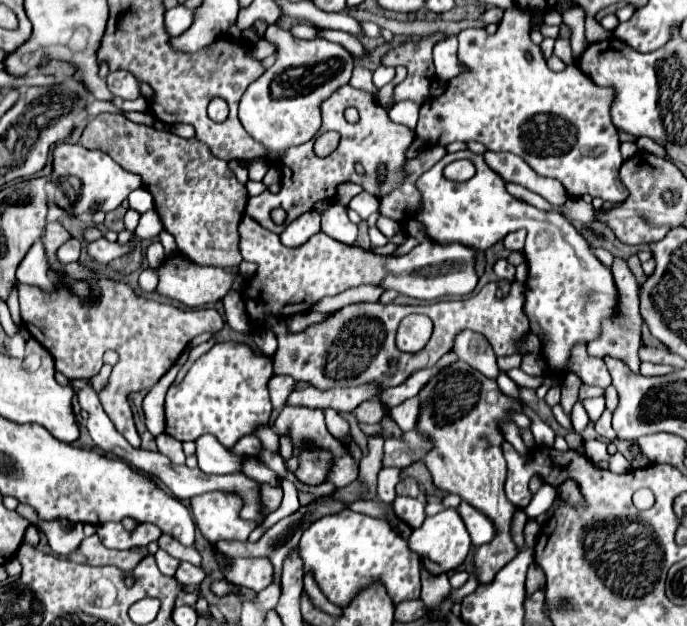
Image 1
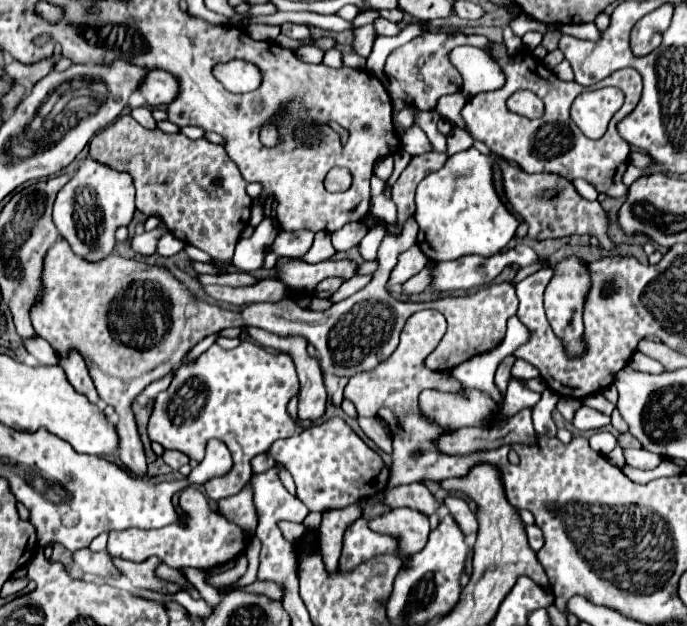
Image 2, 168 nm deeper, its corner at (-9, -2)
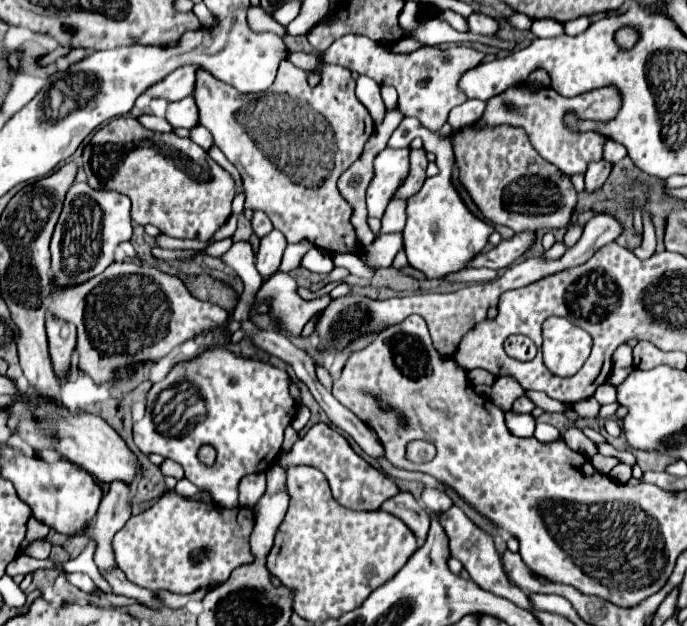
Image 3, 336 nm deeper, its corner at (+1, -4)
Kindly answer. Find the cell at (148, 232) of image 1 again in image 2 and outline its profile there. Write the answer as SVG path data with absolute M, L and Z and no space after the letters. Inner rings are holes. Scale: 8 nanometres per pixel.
M165 234L161 240L159 240L159 254L161 256L173 256L177 252L181 252L185 248L185 242L177 240L173 234Z

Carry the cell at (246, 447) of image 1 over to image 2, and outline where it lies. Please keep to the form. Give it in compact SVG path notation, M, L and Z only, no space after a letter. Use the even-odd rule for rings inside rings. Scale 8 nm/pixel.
M333 416L319 426L311 426L291 438L279 440L271 446L269 454L277 464L285 466L295 484L297 498L311 512L339 510L363 498L371 498L387 488L389 468L377 452L373 452L341 418Z

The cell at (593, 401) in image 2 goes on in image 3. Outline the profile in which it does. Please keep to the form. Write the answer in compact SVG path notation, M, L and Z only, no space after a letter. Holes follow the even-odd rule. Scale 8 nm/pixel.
M601 384L601 388L595 392L595 400L601 404L601 406L605 406L605 404L613 404L615 400L617 400L617 396L615 396L615 388L613 388L613 384Z

